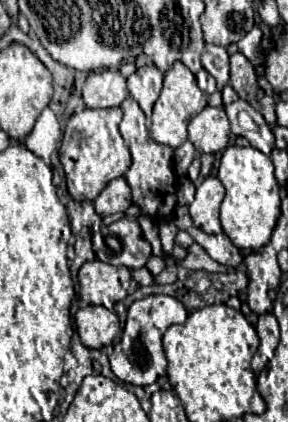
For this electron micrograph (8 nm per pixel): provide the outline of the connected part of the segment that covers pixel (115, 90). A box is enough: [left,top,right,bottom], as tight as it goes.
[83,70,129,108]

